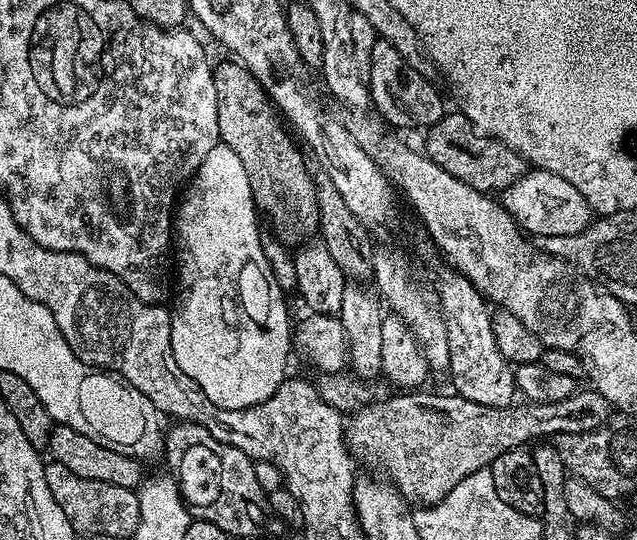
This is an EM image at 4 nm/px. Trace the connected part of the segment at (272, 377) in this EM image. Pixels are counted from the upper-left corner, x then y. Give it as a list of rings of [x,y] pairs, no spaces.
[[[218,144],[214,148],[210,148],[210,152],[206,152],[206,160],[202,160],[202,164],[192,175],[175,207],[174,218],[174,246],[175,249],[180,249],[180,259],[177,262],[175,259],[174,262],[174,298],[176,294],[176,303],[171,303],[170,306],[172,315],[170,348],[178,368],[182,368],[182,372],[186,372],[186,376],[190,376],[190,380],[194,380],[198,384],[198,388],[202,392],[206,392],[206,396],[211,402],[218,404],[218,408],[245,410],[262,400],[270,400],[270,396],[280,387],[289,373],[288,350],[290,354],[294,346],[294,330],[290,322],[288,326],[288,306],[284,303],[285,291],[278,288],[278,280],[274,280],[274,272],[270,272],[270,264],[266,260],[264,249],[260,243],[262,229],[260,230],[259,224],[256,223],[258,211],[250,192],[250,180],[246,180],[246,168],[242,168],[237,154],[230,147]]]

